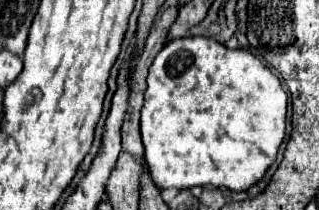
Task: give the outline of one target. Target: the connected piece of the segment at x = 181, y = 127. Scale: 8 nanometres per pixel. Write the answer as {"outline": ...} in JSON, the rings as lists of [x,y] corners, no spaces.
{"outline":[[[207,37],[175,39],[159,51],[149,69],[145,105],[141,109],[141,135],[149,173],[161,189],[191,189],[199,185],[247,191],[275,163],[285,139],[285,123],[287,93],[281,81],[245,49],[231,51]]]}

